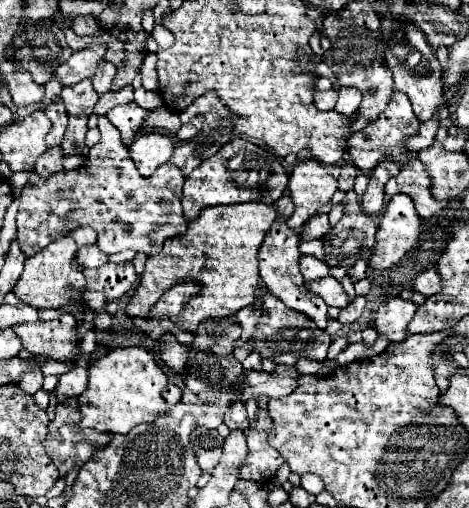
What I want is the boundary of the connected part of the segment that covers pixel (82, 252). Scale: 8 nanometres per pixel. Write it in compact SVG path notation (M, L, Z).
M96 244L86 246L86 248L80 248L78 254L76 254L76 258L78 258L80 266L84 266L84 268L98 268L98 266L102 266L102 264L108 262L108 256L104 256L104 254L98 250Z

